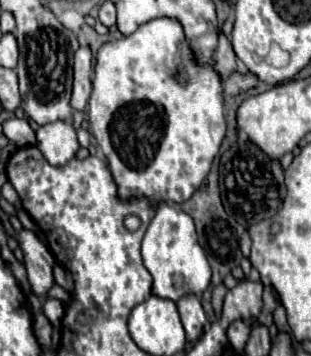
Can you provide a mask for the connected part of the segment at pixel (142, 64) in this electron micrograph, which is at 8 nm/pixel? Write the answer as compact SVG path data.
M158 17L140 25L132 35L100 47L94 65L88 119L92 121L102 153L108 157L122 199L144 195L154 203L160 199L182 203L206 179L226 135L222 79L212 63L198 61L178 19Z

